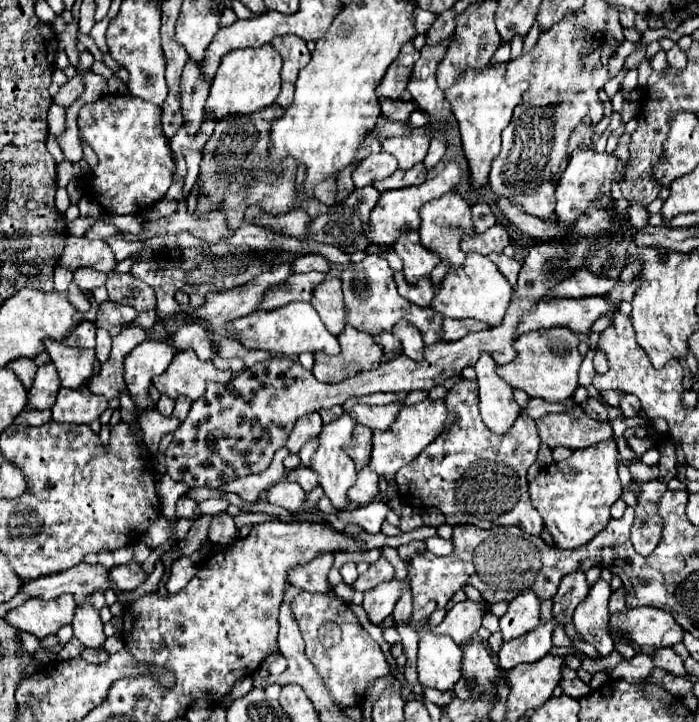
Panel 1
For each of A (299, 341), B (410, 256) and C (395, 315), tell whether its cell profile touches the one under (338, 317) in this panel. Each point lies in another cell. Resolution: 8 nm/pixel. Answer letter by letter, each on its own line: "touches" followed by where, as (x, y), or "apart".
A: touches (320, 320)
B: apart
C: touches (343, 296)

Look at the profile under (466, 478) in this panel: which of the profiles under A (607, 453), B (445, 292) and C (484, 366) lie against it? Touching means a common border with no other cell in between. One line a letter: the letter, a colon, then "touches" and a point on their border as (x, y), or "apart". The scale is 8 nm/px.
A: touches (534, 506)
B: apart
C: touches (484, 422)

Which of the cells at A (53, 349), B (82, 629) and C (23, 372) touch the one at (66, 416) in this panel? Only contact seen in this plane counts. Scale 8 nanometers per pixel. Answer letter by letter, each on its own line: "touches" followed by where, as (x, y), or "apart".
A: touches (73, 388)
B: apart
C: apart

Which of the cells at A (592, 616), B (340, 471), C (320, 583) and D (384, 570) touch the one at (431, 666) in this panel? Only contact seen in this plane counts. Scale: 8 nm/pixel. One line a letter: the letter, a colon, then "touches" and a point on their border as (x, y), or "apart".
A: apart
B: apart
C: apart
D: apart

